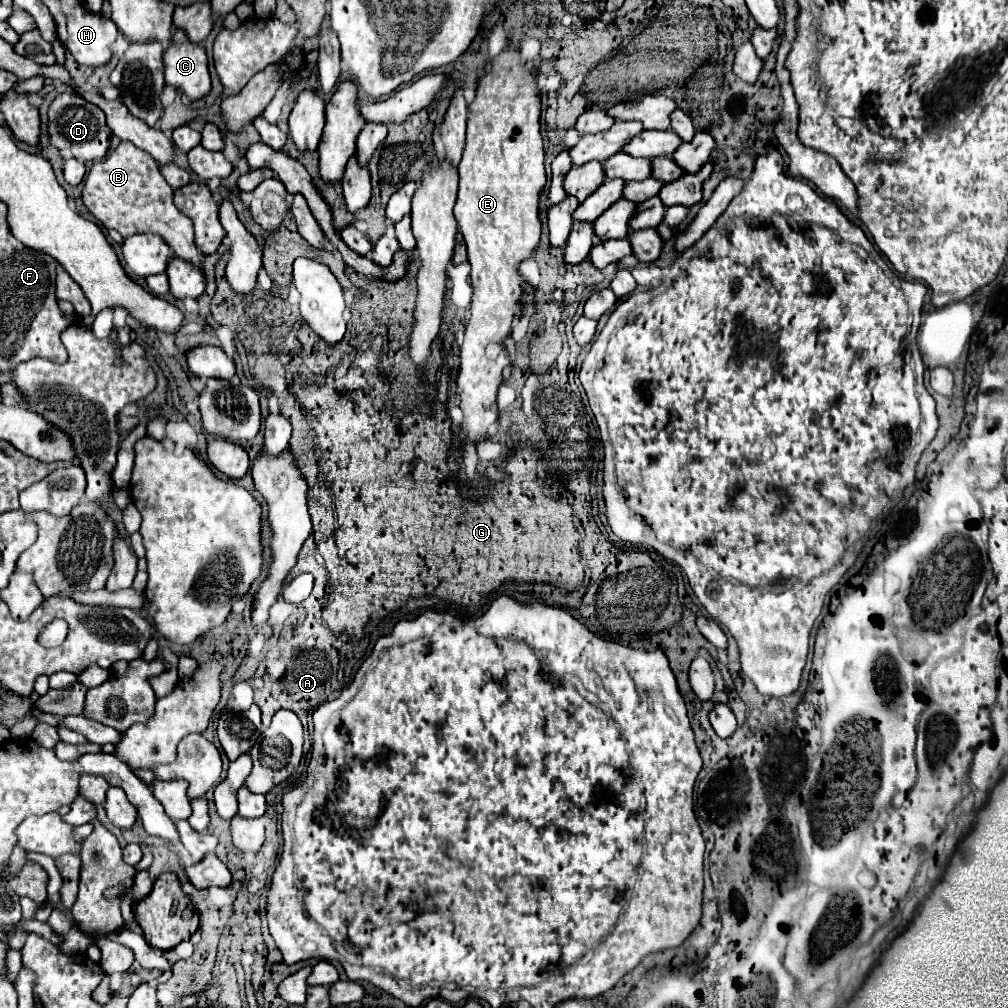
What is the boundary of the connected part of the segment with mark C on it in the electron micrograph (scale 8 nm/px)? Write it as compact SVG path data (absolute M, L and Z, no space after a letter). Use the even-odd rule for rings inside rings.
M183 30L173 34L173 40L163 54L163 62L165 82L179 90L189 102L201 100L211 92L205 48L191 44Z

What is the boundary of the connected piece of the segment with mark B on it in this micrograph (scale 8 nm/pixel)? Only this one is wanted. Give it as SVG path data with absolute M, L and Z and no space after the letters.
M121 142L109 156L91 166L83 188L83 204L105 228L115 228L123 238L131 234L157 234L175 254L199 266L191 220L173 204L173 190L157 162L131 142Z

